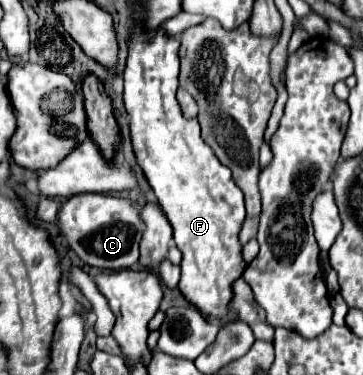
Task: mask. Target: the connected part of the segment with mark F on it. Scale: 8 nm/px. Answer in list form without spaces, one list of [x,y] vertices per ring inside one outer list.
[[[135,19],[129,29],[129,53],[123,79],[133,149],[173,227],[173,239],[183,253],[179,291],[207,321],[217,321],[221,327],[235,323],[239,315],[229,305],[235,297],[233,283],[247,267],[239,241],[239,231],[245,223],[245,201],[231,177],[231,169],[203,141],[199,121],[187,119],[179,111],[175,99],[179,89],[179,37],[167,35],[161,27],[145,29],[143,21]]]

